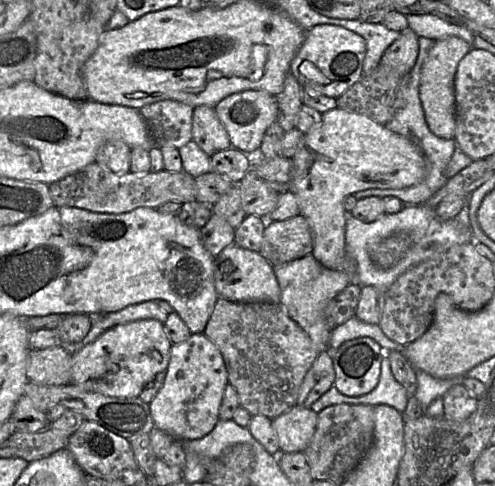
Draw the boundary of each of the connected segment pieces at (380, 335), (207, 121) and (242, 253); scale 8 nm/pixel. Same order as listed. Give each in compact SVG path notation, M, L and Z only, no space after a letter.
M355 316L344 324L333 328L330 336L328 350L335 353L345 342L367 337L374 340L386 354L386 352L398 350L399 346L387 338L378 325L365 323Z
M199 105L194 108L192 140L210 157L231 147L229 135L213 106Z
M235 243L215 256L214 284L218 296L232 302L280 302L281 291L273 265L260 252L241 248Z

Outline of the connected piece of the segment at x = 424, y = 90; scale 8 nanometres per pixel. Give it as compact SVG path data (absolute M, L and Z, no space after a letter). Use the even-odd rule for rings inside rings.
M456 36L438 39L435 40L423 63L420 74L419 97L428 128L437 137L455 139L456 101L454 80L460 61L471 48L472 45Z

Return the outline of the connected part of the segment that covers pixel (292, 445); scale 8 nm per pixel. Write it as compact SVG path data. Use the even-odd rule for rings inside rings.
M294 406L272 419L280 453L303 452L311 441L317 425L317 413L311 408Z

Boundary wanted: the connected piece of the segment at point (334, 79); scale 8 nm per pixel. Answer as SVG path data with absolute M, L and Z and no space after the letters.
M320 24L306 31L306 37L291 61L290 72L302 86L337 99L363 76L366 42L344 27Z

